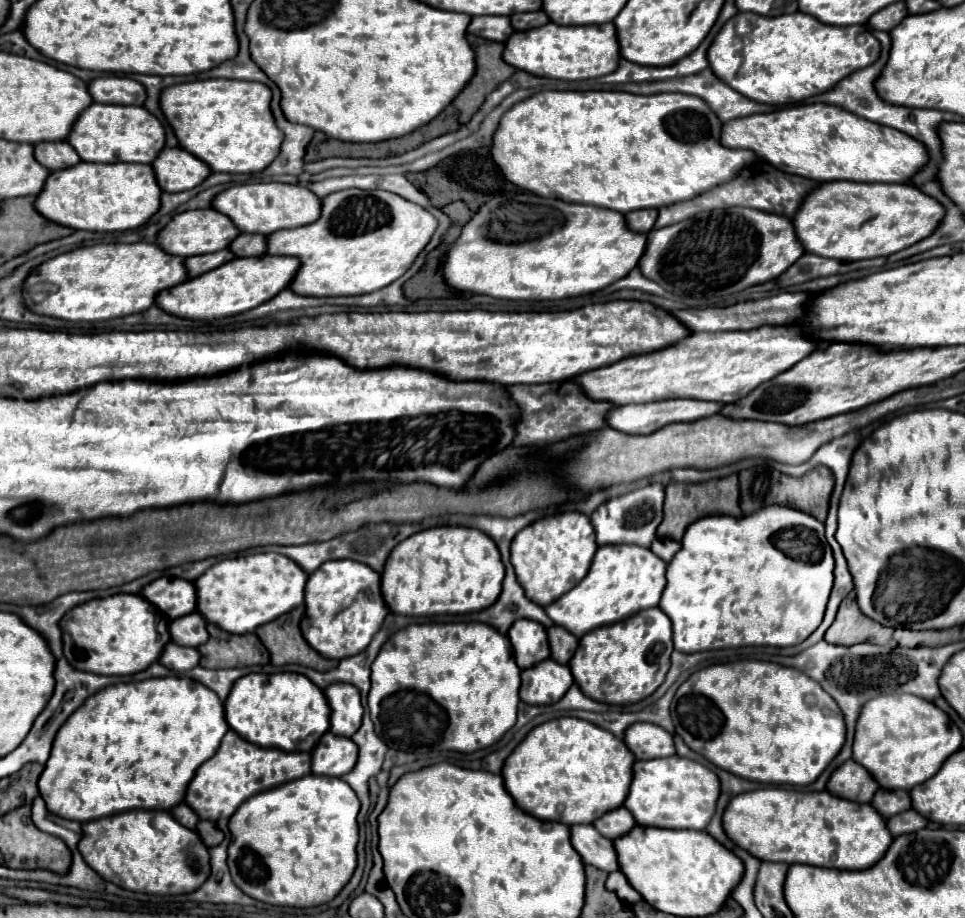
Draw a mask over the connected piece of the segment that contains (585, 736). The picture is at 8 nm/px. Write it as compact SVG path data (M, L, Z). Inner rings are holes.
M560 717L534 727L510 753L502 767L506 791L532 817L564 825L592 823L594 817L624 803L632 781L634 755L626 743L598 725Z

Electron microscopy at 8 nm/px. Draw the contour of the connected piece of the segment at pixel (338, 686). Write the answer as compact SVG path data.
M332 683L324 689L330 703L330 731L352 737L362 723L362 699L360 691L350 683Z

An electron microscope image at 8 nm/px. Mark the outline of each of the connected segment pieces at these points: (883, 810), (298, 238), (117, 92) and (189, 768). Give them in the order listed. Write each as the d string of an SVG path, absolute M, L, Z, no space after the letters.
M878 789L870 805L886 819L886 817L892 817L894 813L902 813L910 809L910 795L904 789L894 789L894 791Z
M344 189L330 193L320 199L322 209L320 217L304 227L274 231L268 235L268 255L290 255L300 259L300 269L296 271L294 279L290 281L290 289L298 295L312 295L312 297L338 297L338 295L364 295L378 291L392 281L396 281L404 271L412 265L416 255L424 249L430 241L436 219L422 209L394 193L388 191L364 191L364 189Z
M104 75L88 83L88 91L98 103L120 103L120 105L144 105L144 87L128 77Z
M156 677L156 679L146 679L146 681L138 681L138 683L118 683L118 685L110 685L98 693L94 693L94 697L88 697L62 725L62 729L58 729L58 737L54 739L54 749L44 765L44 771L40 775L38 781L38 789L40 789L40 797L44 799L46 807L50 813L62 817L62 819L70 819L70 821L92 821L98 817L106 817L106 815L116 815L122 811L130 811L130 809L172 809L174 805L184 801L184 793L186 787L190 783L190 779L194 777L196 769L208 761L216 749L220 747L222 737L228 731L228 723L224 719L224 707L222 701L216 697L214 691L206 689L206 685L198 683L198 681L190 681L188 677Z

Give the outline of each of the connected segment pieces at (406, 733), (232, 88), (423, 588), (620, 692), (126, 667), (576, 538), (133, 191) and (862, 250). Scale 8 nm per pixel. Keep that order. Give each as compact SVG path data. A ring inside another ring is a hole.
M422 623L422 625L408 625L400 631L396 631L386 645L382 645L374 665L372 665L372 689L368 695L368 707L372 723L376 725L378 737L392 749L398 751L418 751L422 747L438 749L438 751L460 751L460 753L472 753L484 747L490 747L496 743L514 723L516 723L516 711L518 711L518 685L520 685L520 667L514 661L514 653L510 649L510 641L506 635L498 633L494 627L486 623Z
M206 79L166 87L160 93L160 109L178 143L218 173L258 173L280 151L282 131L270 113L272 93L264 83Z
M432 527L398 543L382 573L382 595L400 615L472 613L490 607L502 589L504 565L496 543L472 527Z
M652 607L580 637L578 649L568 665L586 697L610 705L626 705L646 699L662 685L670 669L672 651L674 641L670 619L662 609Z
M116 593L102 599L86 601L70 609L62 621L60 629L64 635L64 657L74 665L98 675L132 675L148 669L156 663L170 643L168 619L142 595Z
M578 511L556 513L530 523L512 539L512 565L524 593L534 603L548 607L584 579L596 549L598 545L588 515Z
M80 161L74 167L60 169L50 173L44 183L44 189L36 195L34 209L50 219L52 223L70 227L70 229L86 229L86 231L126 231L144 225L160 207L158 183L154 181L152 163L91 163Z
M828 181L812 189L792 223L806 253L838 261L874 259L898 253L928 237L944 215L944 207L912 185Z

